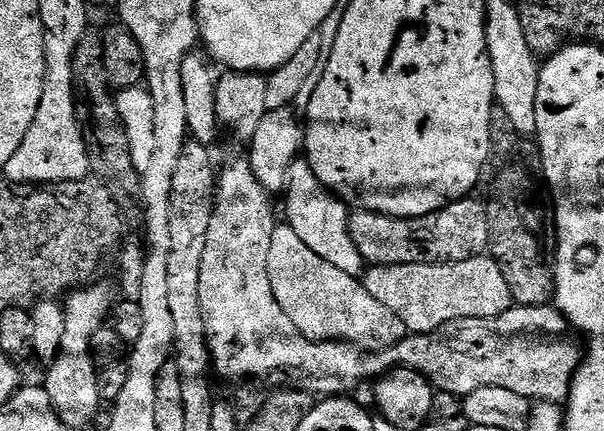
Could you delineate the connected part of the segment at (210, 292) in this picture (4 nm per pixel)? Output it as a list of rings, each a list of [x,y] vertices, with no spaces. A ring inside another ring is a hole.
[[[248,160],[233,161],[226,169],[220,170],[217,179],[217,202],[213,208],[211,215],[211,227],[207,227],[207,248],[203,250],[203,267],[199,271],[199,303],[203,306],[203,319],[207,323],[207,339],[209,340],[209,355],[211,358],[211,369],[214,374],[217,373],[223,380],[233,380],[233,383],[241,383],[246,379],[252,379],[258,383],[266,383],[270,381],[273,387],[288,387],[290,389],[302,389],[304,393],[314,395],[345,395],[356,387],[360,381],[372,382],[374,379],[380,379],[385,376],[391,369],[414,369],[419,371],[432,383],[434,390],[442,393],[453,393],[455,396],[464,399],[471,391],[479,391],[479,387],[507,387],[507,391],[515,391],[515,395],[523,395],[529,398],[530,402],[534,401],[556,401],[565,403],[569,400],[569,392],[573,386],[573,377],[577,373],[577,366],[583,360],[582,346],[577,346],[578,338],[575,336],[574,330],[570,323],[561,312],[552,304],[547,305],[517,305],[514,308],[503,311],[503,315],[495,315],[487,319],[459,319],[458,321],[448,321],[443,327],[439,327],[430,333],[409,333],[399,343],[388,347],[369,348],[362,347],[360,344],[351,341],[312,341],[307,339],[307,335],[303,335],[299,331],[299,327],[295,327],[295,323],[291,323],[291,319],[287,319],[287,311],[283,311],[283,307],[279,307],[279,299],[275,299],[275,291],[271,291],[271,279],[267,279],[267,254],[271,248],[271,235],[277,229],[279,217],[273,214],[273,201],[268,189],[263,187],[263,183],[259,183],[259,179],[255,175],[252,166]]]

